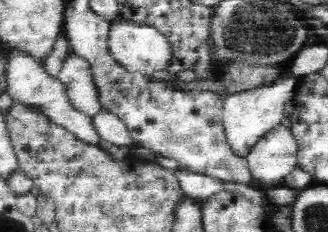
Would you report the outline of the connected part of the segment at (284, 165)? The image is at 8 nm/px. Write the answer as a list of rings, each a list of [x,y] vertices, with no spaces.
[[[272,128],[246,154],[252,175],[264,185],[283,186],[286,176],[297,167],[298,149],[291,128]]]

